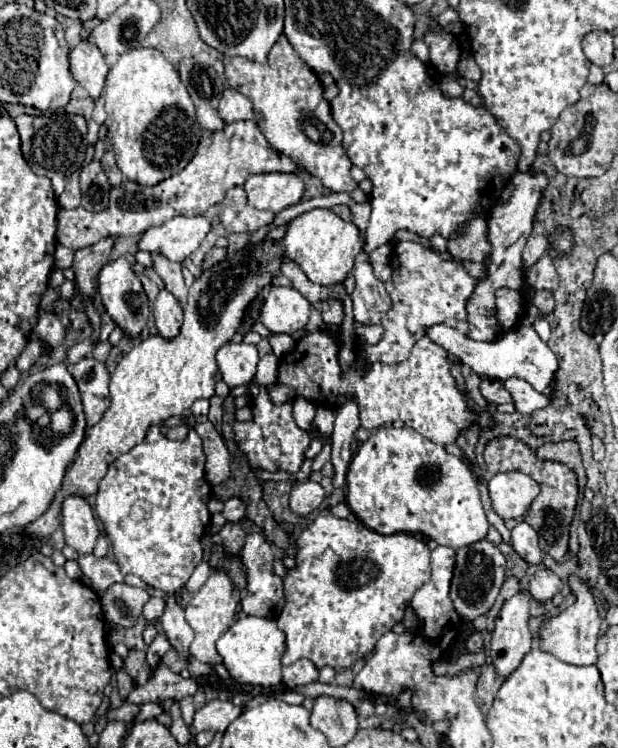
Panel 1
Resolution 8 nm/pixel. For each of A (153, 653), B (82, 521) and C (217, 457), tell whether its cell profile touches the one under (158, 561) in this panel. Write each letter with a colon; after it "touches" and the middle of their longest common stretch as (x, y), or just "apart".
A: touches (168, 639)
B: touches (95, 515)
C: touches (205, 456)

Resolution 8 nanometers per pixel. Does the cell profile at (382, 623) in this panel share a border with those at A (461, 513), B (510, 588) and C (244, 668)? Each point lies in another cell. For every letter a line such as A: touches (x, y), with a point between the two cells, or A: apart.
A: touches (378, 531)
B: apart
C: touches (285, 642)

